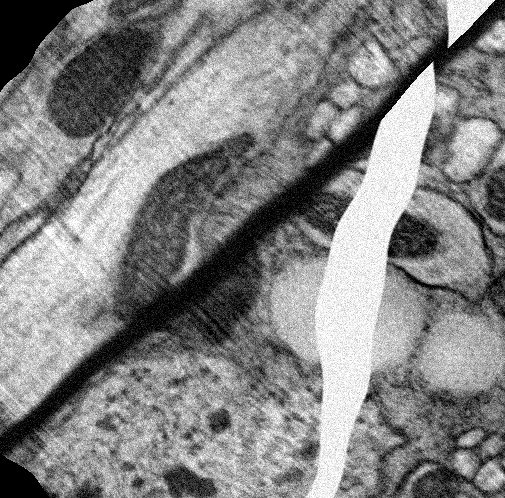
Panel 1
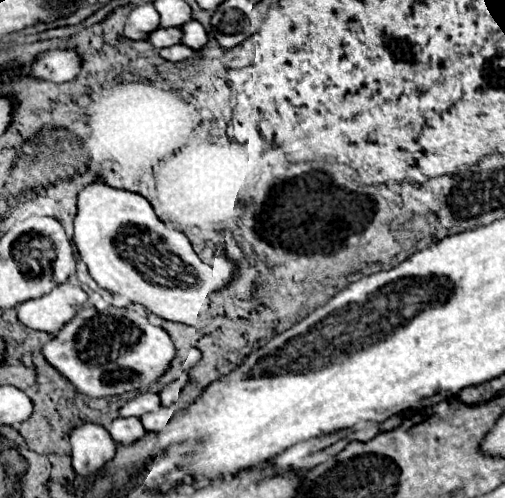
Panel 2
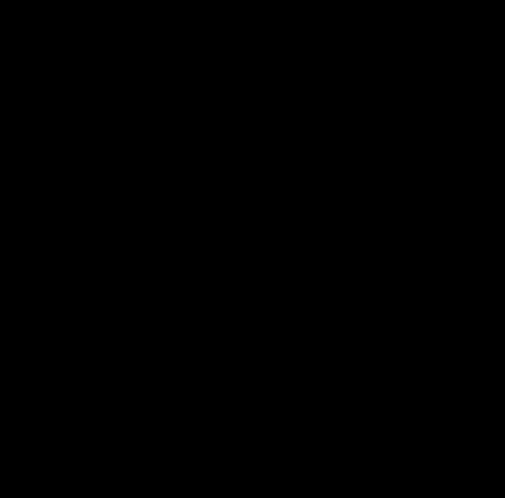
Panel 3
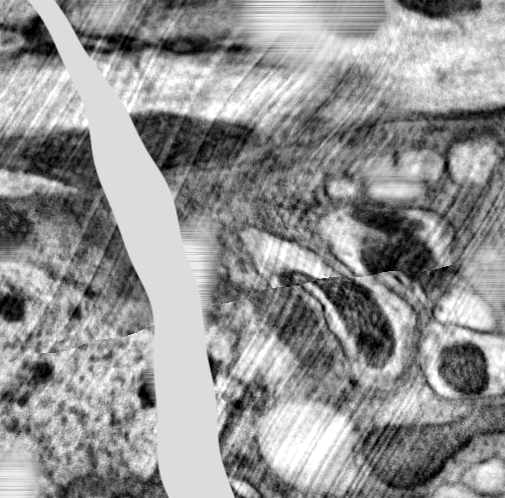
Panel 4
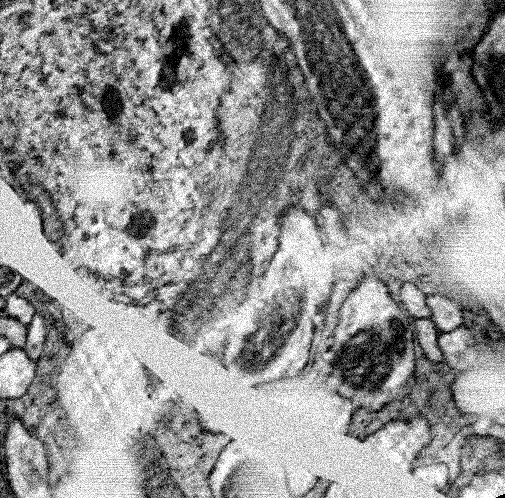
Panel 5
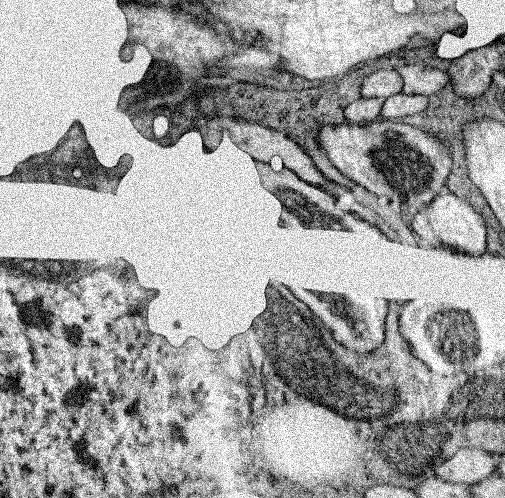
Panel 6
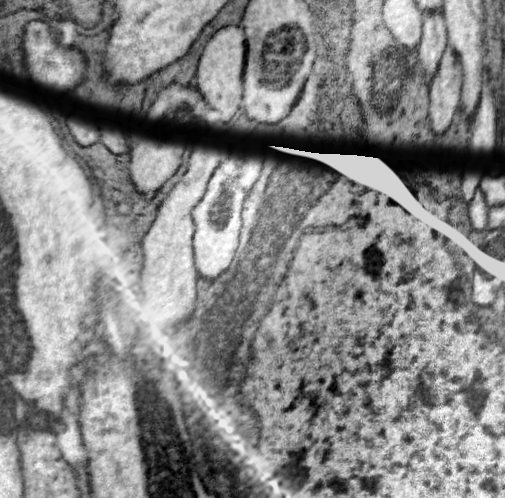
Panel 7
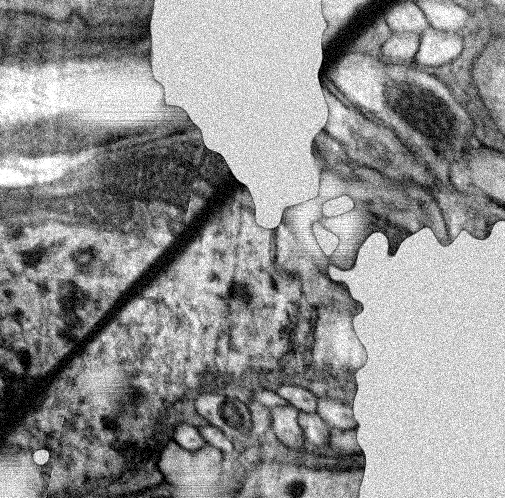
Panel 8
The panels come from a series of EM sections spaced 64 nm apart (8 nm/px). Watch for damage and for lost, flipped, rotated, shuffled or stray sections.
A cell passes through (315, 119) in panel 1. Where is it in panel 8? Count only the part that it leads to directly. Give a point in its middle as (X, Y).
(408, 16)

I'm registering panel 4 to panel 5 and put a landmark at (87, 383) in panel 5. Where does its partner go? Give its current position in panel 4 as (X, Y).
(296, 455)

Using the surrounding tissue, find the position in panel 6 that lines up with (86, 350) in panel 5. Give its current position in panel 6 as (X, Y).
(275, 452)

